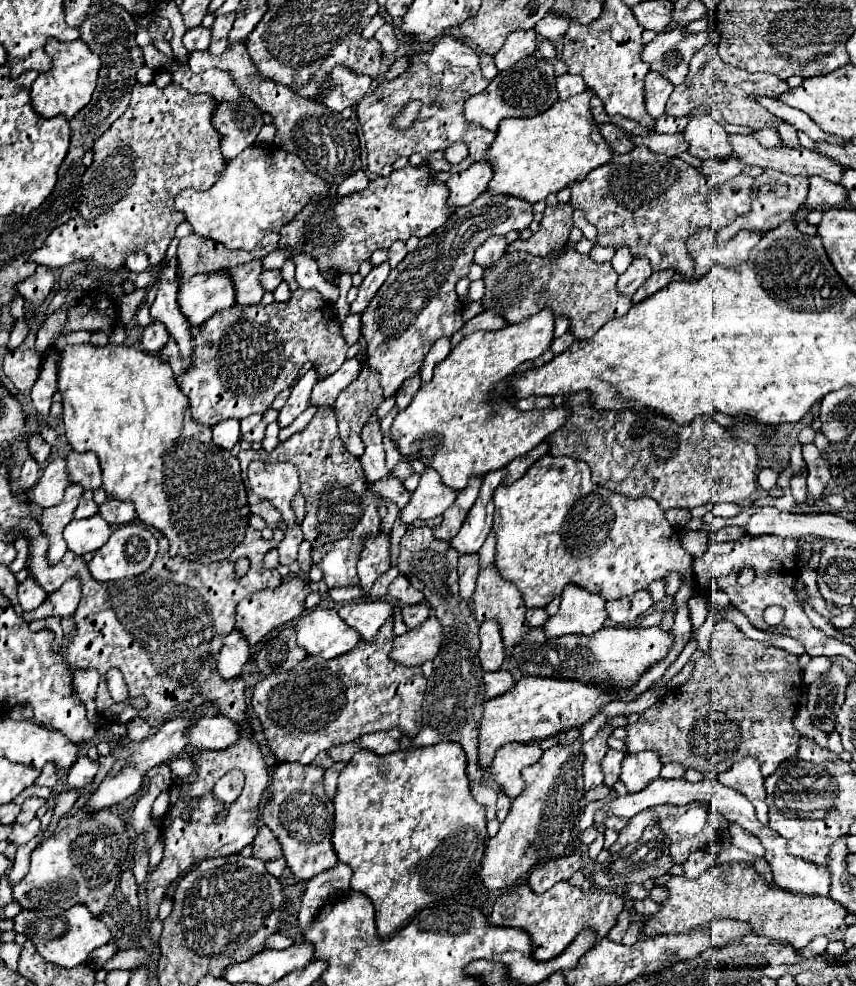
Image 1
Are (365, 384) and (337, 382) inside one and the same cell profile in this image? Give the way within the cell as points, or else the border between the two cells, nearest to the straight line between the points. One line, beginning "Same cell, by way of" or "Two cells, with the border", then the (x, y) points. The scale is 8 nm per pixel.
Two cells, with the border (333, 407), (334, 401), (337, 399), (337, 396), (341, 392), (344, 392), (359, 377), (359, 374), (361, 373), (362, 362), (357, 357)

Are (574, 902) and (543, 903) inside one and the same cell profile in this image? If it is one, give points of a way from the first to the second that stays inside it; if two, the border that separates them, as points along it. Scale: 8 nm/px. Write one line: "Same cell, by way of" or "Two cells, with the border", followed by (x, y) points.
Same cell, by way of (558, 905)

